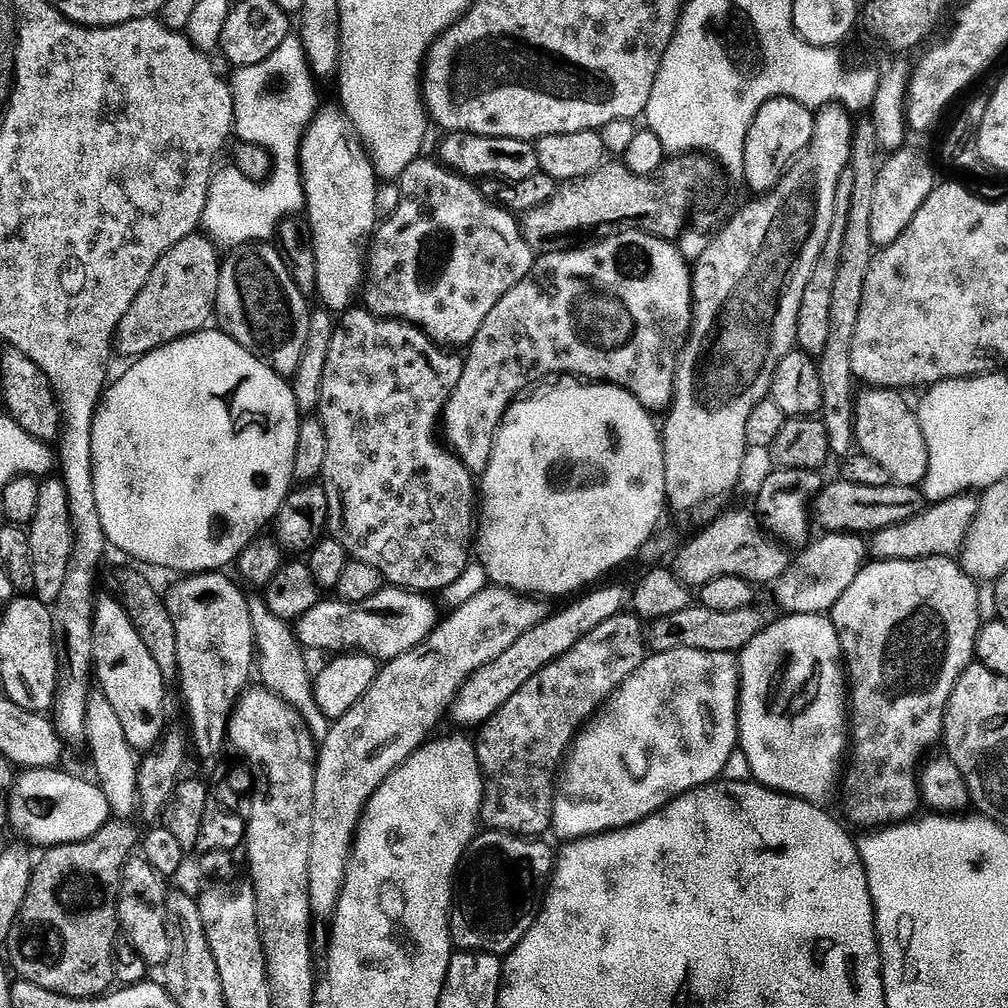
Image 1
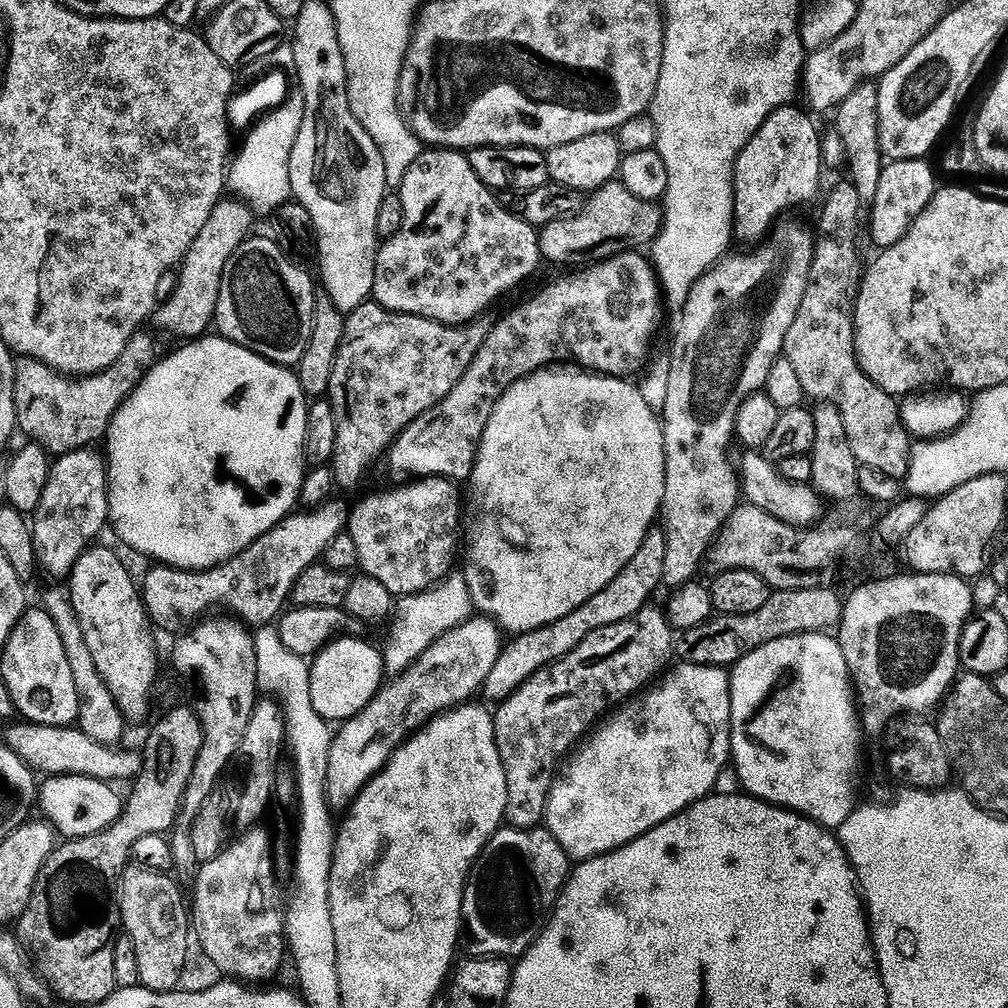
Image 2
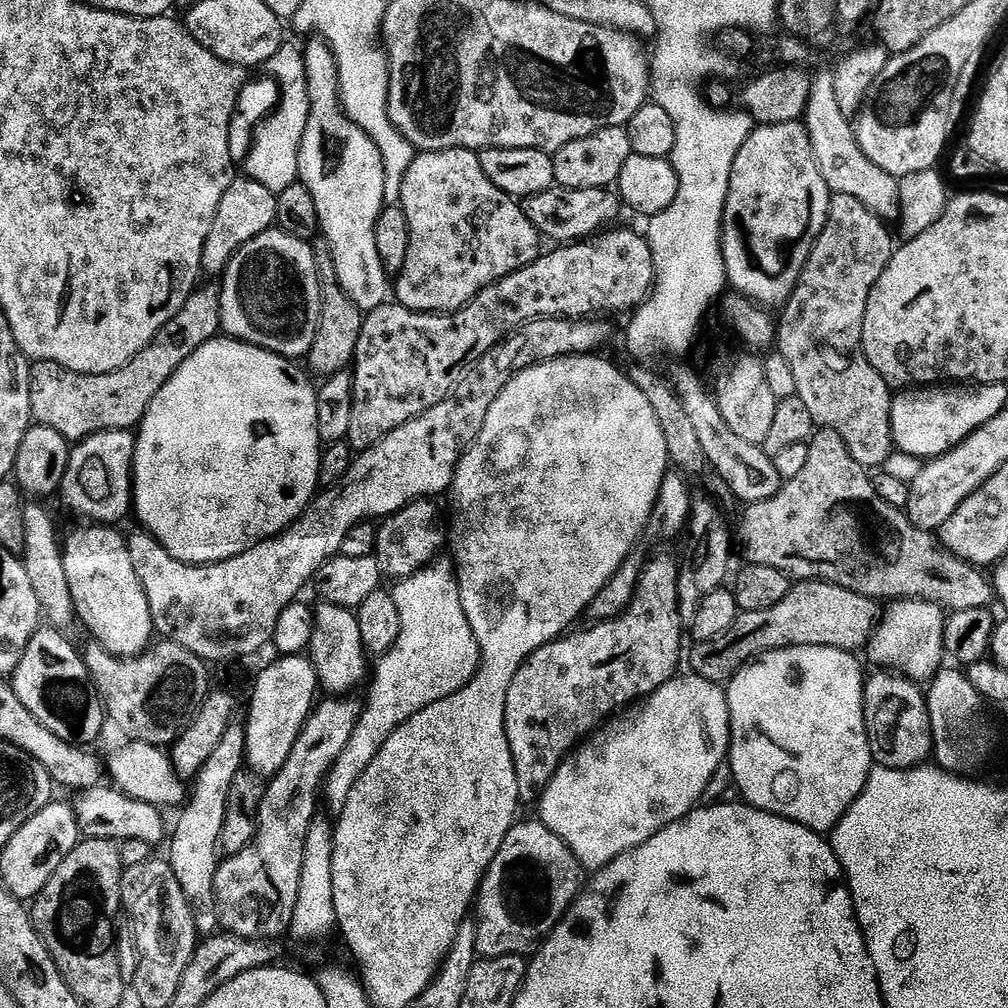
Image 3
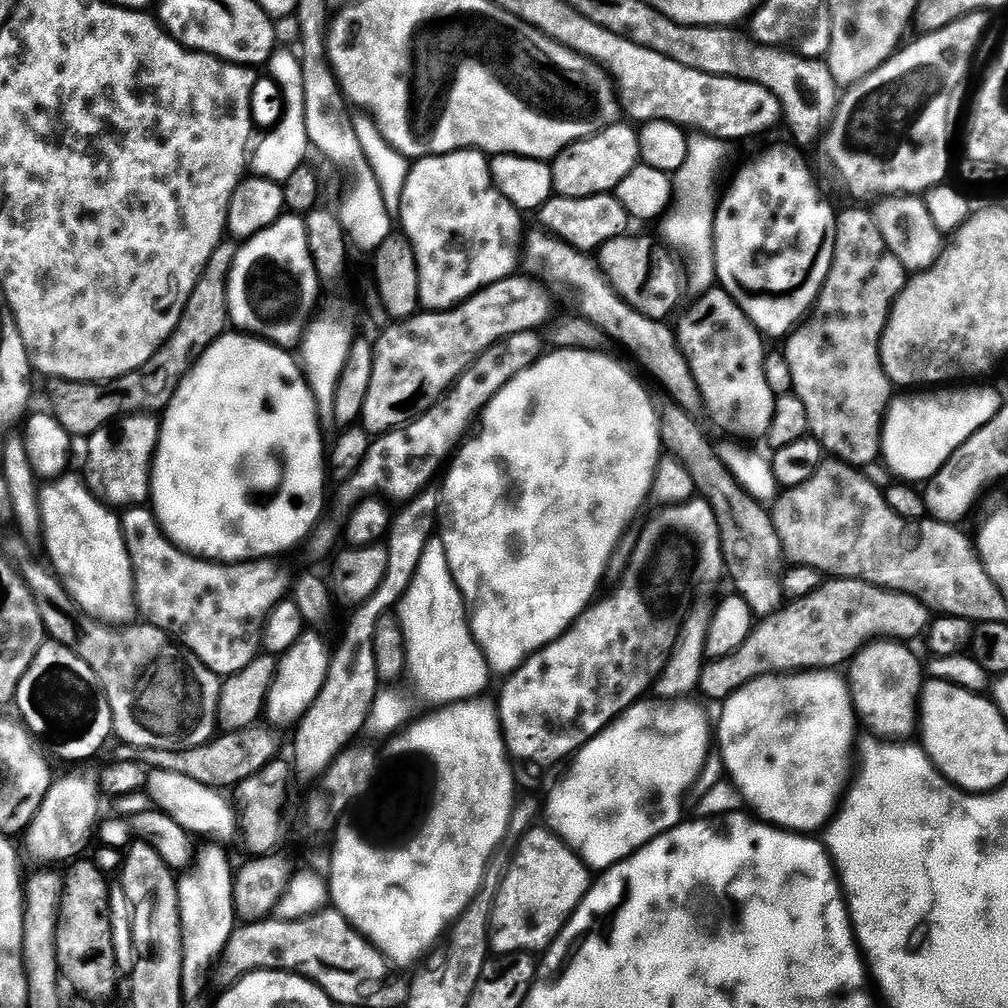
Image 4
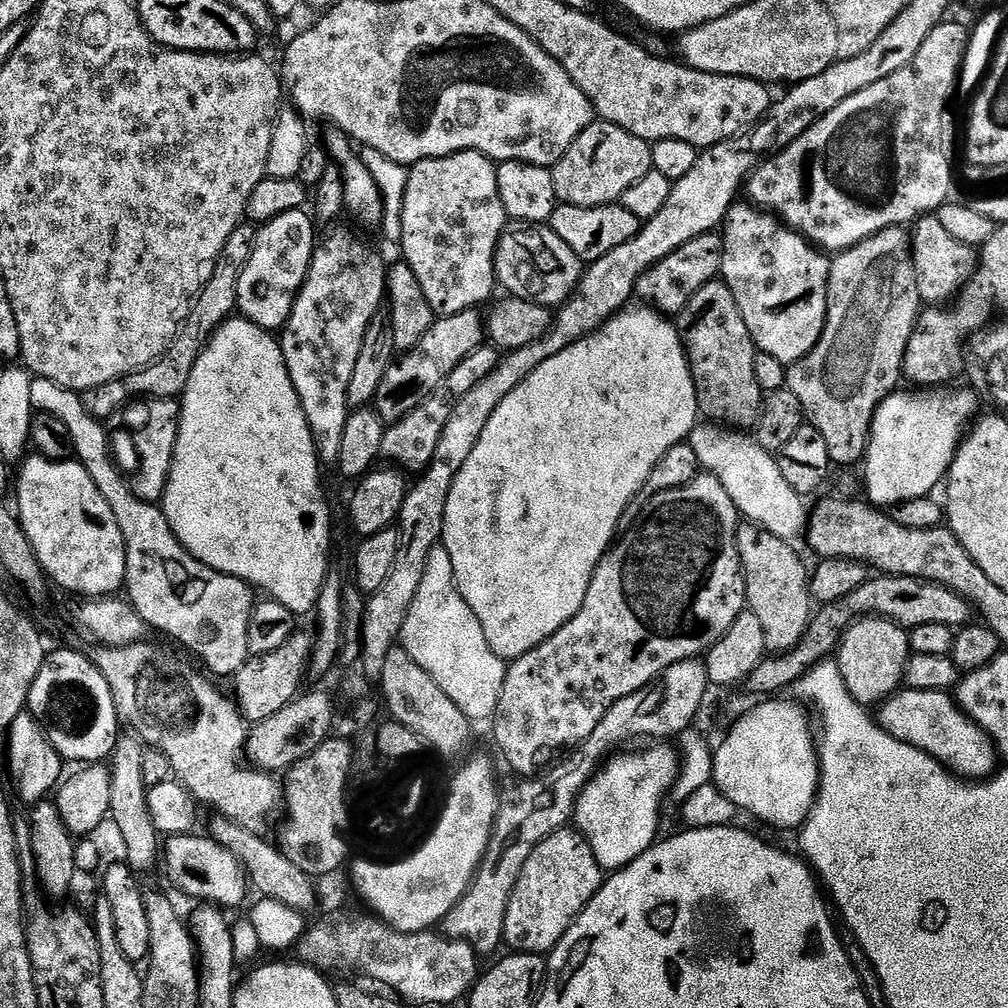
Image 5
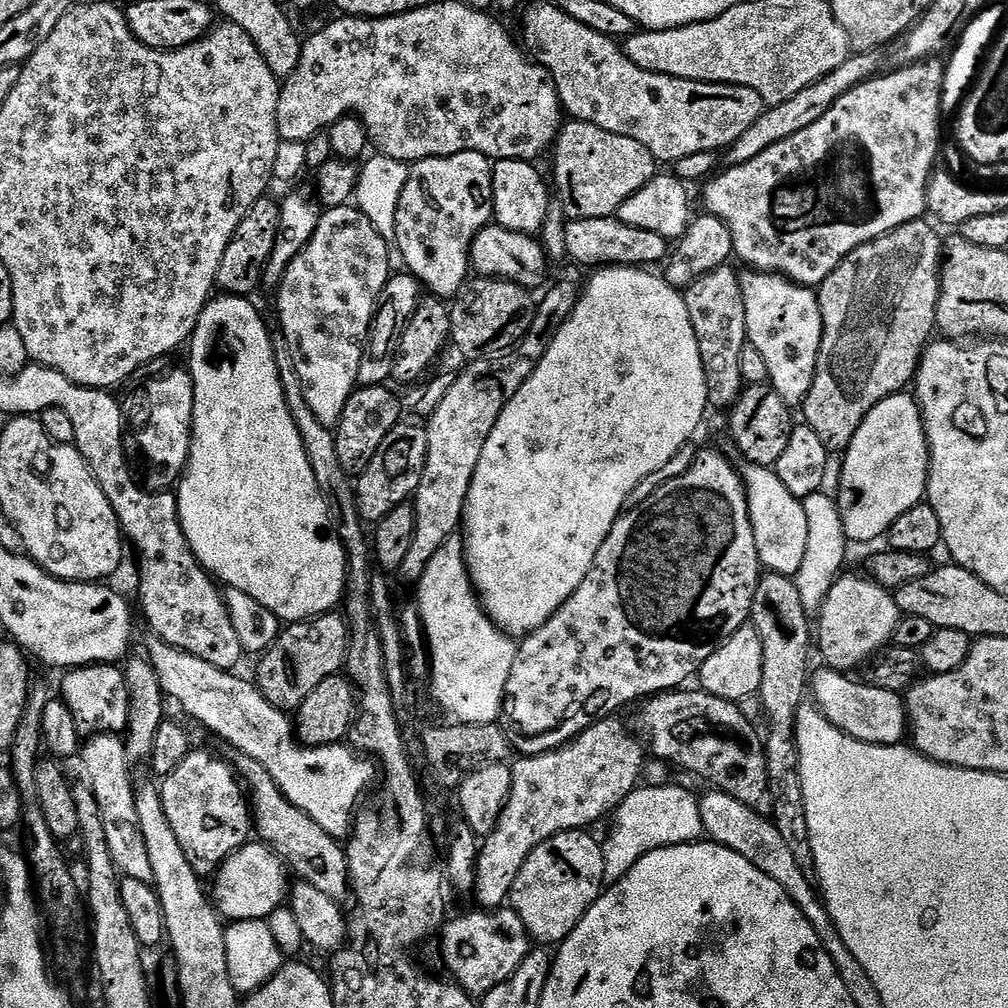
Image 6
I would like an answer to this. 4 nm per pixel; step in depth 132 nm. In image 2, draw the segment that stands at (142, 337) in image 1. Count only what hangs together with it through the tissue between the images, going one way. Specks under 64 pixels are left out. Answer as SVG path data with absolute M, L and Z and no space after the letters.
M239 207L228 208L225 212L223 210L213 212L202 234L194 238L190 250L179 265L180 277L176 280L176 289L173 290L172 297L165 304L163 301L154 313L154 324L156 320L157 326L162 331L169 332L172 336L184 336L180 338L200 338L213 327L226 262L230 262L230 258L244 243L249 235L248 227L252 224L251 218L248 217L249 209Z

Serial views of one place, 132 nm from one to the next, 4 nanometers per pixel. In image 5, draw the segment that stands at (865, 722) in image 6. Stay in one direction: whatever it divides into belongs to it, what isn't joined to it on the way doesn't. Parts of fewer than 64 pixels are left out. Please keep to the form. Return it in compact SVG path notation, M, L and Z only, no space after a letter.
M904 688L888 697L877 712L876 721L884 732L934 757L961 779L980 782L997 771L998 753L994 743L945 691Z

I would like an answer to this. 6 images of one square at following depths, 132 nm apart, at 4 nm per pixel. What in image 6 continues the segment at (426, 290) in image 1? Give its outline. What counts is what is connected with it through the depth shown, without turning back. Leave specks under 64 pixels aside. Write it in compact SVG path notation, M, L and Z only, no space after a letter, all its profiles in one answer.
M459 152L453 156L435 156L434 158L426 158L425 160L415 161L411 165L408 173L408 181L402 190L402 198L398 198L398 214L396 215L396 243L395 248L402 250L402 258L404 259L404 268L411 275L415 276L420 281L421 285L431 295L441 298L455 297L456 293L464 287L470 276L470 265L468 262L468 251L472 248L472 242L476 235L493 223L492 215L492 165L493 161L487 156L478 154L477 152Z

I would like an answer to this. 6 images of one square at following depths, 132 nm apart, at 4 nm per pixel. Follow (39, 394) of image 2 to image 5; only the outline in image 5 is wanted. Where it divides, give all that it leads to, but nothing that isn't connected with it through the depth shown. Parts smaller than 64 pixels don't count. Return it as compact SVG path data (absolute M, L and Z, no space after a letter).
M241 222L234 230L234 234L226 238L226 246L222 246L219 258L215 264L211 265L206 279L201 283L200 293L193 299L188 310L188 317L184 319L179 332L176 333L159 360L149 364L143 372L131 372L122 380L106 382L102 386L90 388L83 393L82 399L86 410L90 410L94 418L108 422L116 411L117 415L133 398L157 396L170 400L183 397L186 386L190 382L190 374L194 374L194 366L200 355L204 353L204 347L226 321L233 319L237 311L240 272L246 266L246 262L250 262L250 254L256 245L257 231L255 223Z

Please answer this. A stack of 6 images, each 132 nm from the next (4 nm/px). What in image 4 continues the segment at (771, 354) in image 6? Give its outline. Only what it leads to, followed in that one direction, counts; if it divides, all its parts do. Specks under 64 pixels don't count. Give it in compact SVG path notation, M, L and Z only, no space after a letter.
M776 144L766 149L757 160L750 161L737 174L732 189L725 196L723 193L714 226L716 279L719 287L732 295L737 306L765 337L787 337L811 312L832 265L831 259L820 260L820 251L823 248L825 251L826 241L836 227L837 215L831 202L824 200L820 193L816 176L804 161L803 154L788 144Z

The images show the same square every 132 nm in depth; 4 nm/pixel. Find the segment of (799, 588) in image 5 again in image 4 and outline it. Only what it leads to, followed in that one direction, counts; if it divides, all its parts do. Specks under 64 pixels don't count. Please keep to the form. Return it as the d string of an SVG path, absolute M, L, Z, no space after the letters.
M668 402L660 410L660 438L665 451L682 462L694 479L696 491L701 499L707 501L714 510L720 527L721 550L724 555L724 565L726 576L732 579L732 584L738 595L750 606L753 617L763 618L773 616L782 606L782 567L780 560L785 559L784 548L778 538L778 530L774 526L771 513L757 500L753 499L749 493L742 489L735 477L731 475L729 469L718 458L715 447L708 443L703 430L698 426L699 421L689 416L679 405Z

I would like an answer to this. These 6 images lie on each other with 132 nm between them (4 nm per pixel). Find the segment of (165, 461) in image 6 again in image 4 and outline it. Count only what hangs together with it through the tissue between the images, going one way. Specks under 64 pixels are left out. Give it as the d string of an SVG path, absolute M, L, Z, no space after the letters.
M137 414L119 421L120 433L111 427L100 428L87 437L88 457L84 460L82 479L103 504L113 510L127 510L147 505L152 490L152 457L160 441L160 420L152 414Z

